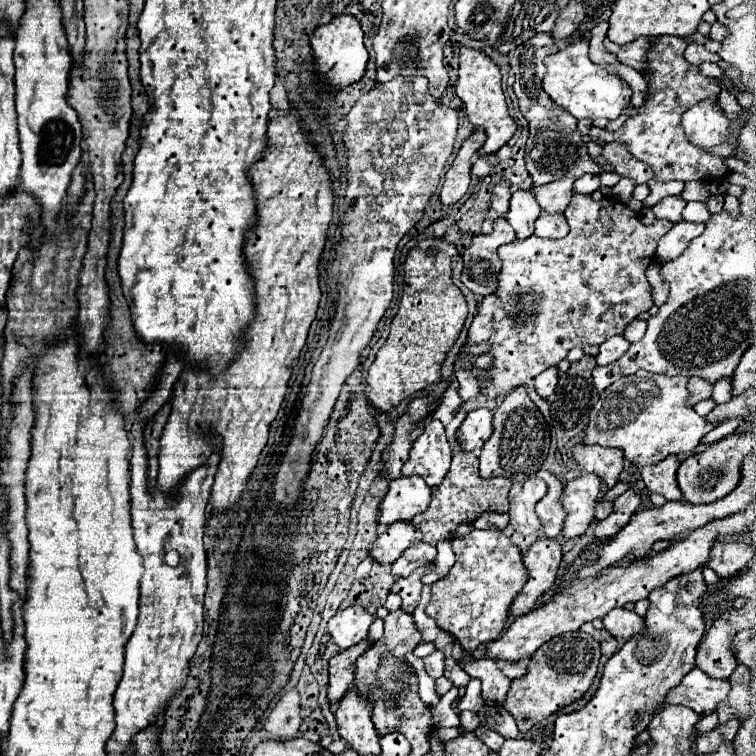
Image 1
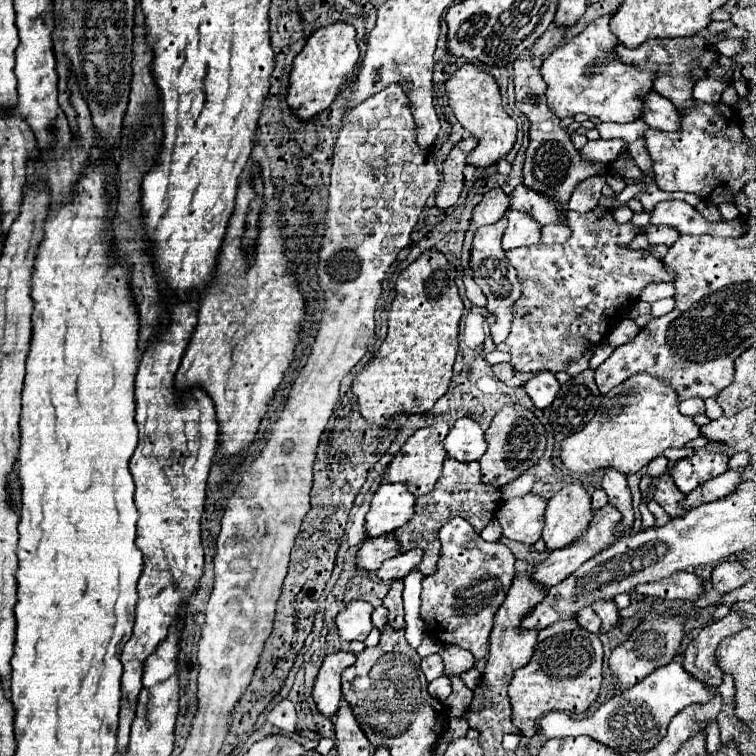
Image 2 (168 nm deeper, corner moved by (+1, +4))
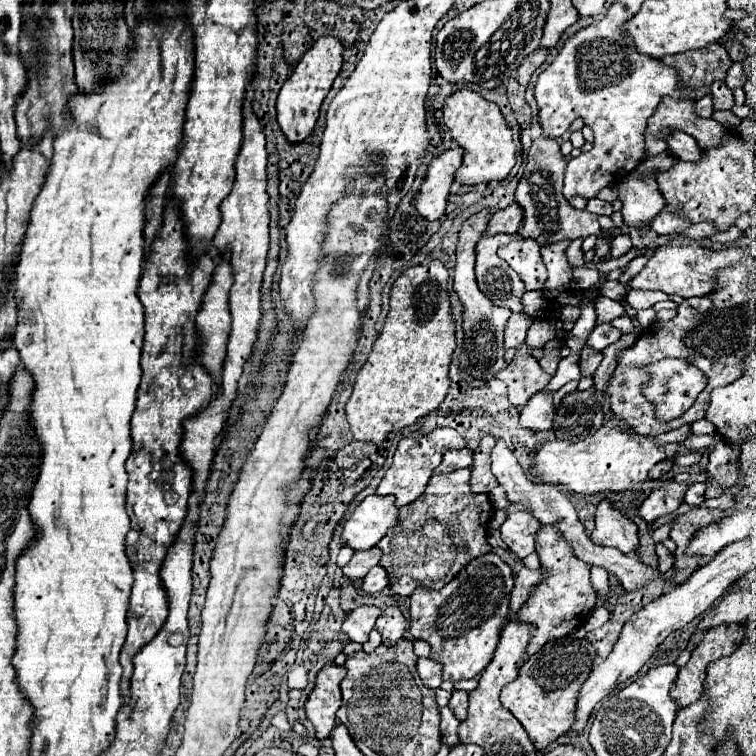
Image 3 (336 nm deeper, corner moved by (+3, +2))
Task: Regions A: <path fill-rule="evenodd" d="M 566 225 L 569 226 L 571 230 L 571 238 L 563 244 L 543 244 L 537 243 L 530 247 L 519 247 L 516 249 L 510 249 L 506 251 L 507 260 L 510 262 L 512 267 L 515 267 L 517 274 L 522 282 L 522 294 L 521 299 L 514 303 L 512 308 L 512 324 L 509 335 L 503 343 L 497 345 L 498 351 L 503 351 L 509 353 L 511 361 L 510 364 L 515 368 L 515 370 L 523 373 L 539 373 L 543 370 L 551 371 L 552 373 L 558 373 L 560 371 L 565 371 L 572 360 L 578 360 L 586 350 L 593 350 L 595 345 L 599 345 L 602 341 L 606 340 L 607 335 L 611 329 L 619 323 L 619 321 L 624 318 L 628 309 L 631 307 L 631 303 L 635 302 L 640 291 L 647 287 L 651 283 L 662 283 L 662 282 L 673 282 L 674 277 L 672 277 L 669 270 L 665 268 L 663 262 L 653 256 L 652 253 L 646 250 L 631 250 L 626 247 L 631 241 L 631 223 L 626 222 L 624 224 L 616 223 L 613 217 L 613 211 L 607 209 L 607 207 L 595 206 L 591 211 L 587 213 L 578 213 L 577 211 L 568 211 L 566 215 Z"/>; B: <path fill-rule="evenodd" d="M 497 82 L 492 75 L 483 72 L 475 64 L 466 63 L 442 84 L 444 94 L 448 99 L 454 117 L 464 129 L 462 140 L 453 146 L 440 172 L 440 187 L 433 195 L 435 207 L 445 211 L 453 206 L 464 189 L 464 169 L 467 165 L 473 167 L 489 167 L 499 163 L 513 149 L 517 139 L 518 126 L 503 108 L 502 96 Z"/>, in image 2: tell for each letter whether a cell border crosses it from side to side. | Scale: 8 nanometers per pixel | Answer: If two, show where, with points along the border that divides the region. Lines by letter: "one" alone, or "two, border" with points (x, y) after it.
A: one
B: two, border (465, 133), (470, 133), (477, 141), (477, 144), (466, 155), (466, 163)

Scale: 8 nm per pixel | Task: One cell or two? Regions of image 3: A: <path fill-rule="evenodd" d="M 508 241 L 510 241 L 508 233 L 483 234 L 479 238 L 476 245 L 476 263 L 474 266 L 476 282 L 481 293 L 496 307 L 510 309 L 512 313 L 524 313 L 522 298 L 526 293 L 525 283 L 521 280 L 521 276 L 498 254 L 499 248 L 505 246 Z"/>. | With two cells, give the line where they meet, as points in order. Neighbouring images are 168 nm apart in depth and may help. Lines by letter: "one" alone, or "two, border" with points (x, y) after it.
A: one

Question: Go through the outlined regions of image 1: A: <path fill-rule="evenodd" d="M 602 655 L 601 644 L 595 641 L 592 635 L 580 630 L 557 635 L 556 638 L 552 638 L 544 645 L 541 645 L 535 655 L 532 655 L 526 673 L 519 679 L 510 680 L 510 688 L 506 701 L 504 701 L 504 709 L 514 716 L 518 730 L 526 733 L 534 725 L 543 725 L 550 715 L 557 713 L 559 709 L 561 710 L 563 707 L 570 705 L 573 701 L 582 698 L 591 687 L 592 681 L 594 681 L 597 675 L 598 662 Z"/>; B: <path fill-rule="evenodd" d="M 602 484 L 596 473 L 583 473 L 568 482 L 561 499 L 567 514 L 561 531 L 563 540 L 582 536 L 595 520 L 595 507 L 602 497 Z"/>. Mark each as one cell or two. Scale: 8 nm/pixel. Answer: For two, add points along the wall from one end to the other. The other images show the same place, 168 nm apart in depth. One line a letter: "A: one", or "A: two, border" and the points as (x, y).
A: one
B: one

